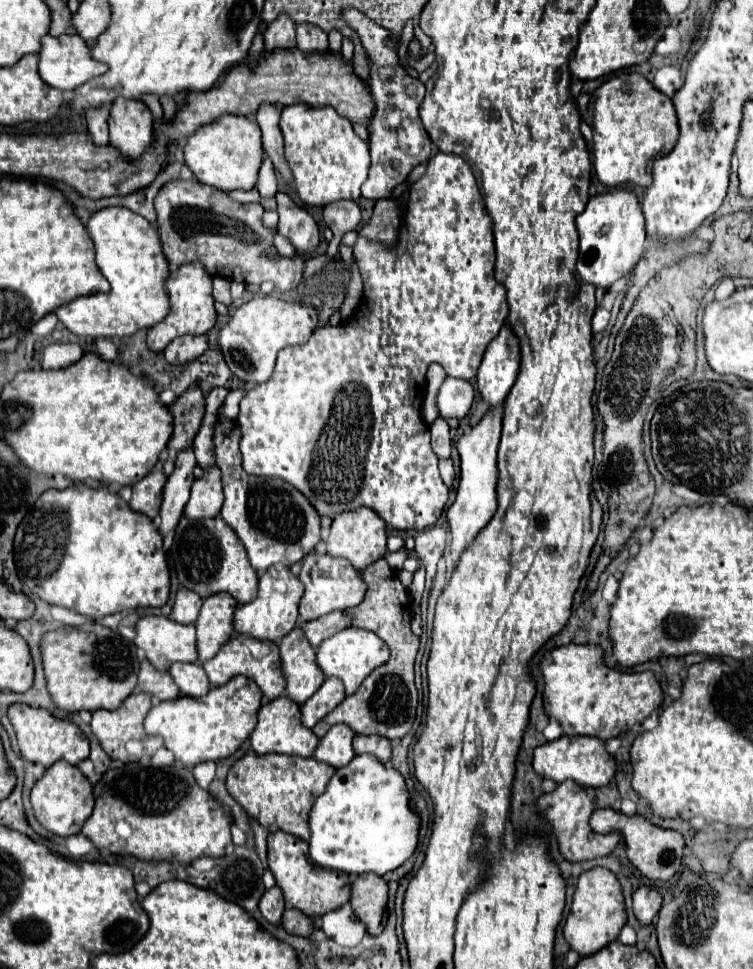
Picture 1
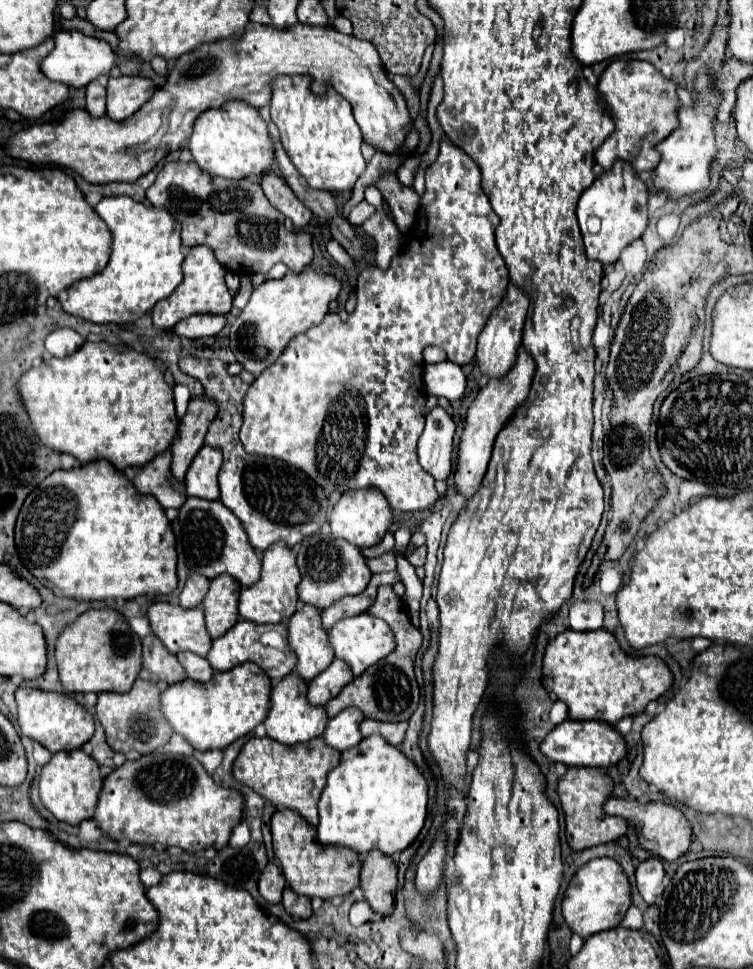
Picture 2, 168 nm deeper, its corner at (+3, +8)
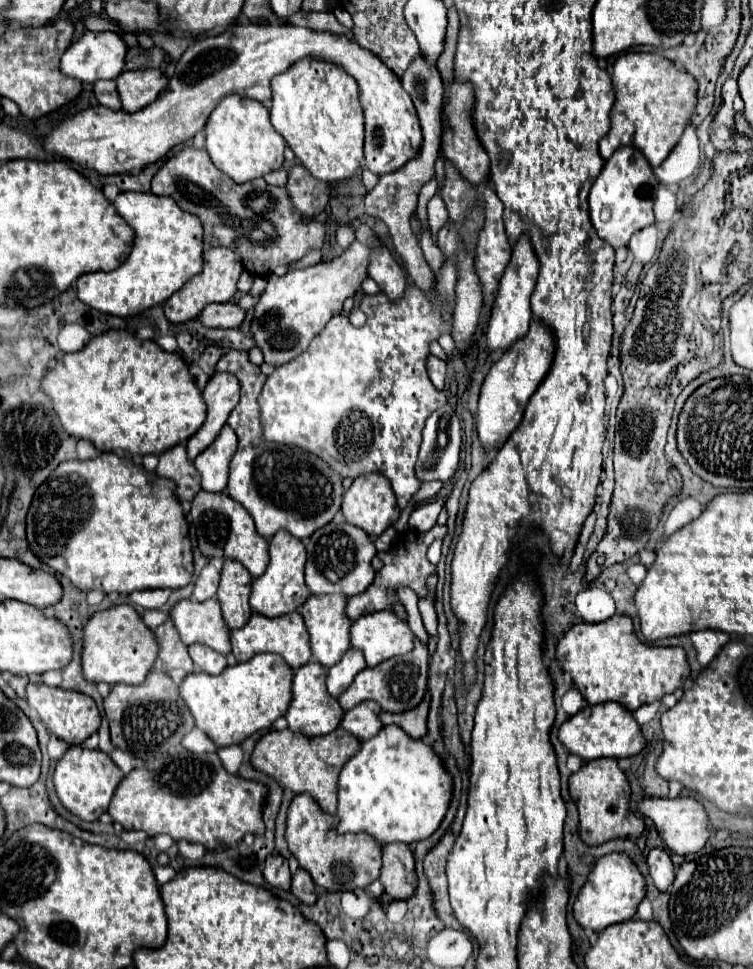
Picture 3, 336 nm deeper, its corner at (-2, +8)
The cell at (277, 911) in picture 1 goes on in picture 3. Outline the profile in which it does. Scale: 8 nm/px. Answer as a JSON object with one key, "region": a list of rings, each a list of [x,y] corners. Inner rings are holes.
{"region":[[[270,854],[264,862],[264,878],[272,888],[290,890],[290,870],[288,860],[280,854]]]}

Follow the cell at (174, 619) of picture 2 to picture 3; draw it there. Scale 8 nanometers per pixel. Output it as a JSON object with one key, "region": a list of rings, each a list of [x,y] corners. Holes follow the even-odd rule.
{"region":[[[216,598],[204,602],[182,600],[170,612],[184,644],[206,644],[220,654],[230,654],[230,628],[222,620],[222,608]]]}

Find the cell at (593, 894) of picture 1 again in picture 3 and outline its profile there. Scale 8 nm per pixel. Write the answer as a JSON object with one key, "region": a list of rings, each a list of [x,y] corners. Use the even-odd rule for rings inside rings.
{"region":[[[612,852],[596,862],[594,870],[588,876],[588,882],[584,884],[572,906],[572,914],[582,928],[592,928],[594,932],[600,932],[610,924],[630,920],[636,914],[636,908],[644,896],[646,896],[646,880],[638,870],[638,866],[632,862],[628,854]]]}

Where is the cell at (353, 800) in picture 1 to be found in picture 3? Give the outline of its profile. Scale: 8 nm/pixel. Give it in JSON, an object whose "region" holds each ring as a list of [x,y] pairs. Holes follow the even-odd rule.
{"region":[[[384,726],[374,738],[362,742],[362,748],[348,760],[338,782],[338,832],[368,832],[378,844],[404,842],[414,844],[428,838],[446,816],[454,782],[440,756],[424,740],[410,738],[400,726]]]}

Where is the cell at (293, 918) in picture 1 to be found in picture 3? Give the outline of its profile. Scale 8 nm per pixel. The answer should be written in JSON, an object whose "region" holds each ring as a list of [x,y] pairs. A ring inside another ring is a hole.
{"region":[[[302,868],[296,870],[296,874],[292,876],[292,894],[296,898],[300,898],[304,904],[312,906],[316,902],[316,886],[314,886],[314,880],[310,878],[310,874]]]}

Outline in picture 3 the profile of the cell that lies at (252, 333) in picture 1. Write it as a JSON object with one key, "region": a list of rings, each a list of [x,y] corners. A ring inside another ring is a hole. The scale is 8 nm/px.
{"region":[[[354,240],[346,252],[330,262],[318,262],[304,270],[292,270],[282,278],[270,276],[260,302],[254,308],[250,326],[256,346],[264,352],[264,360],[268,364],[280,366],[300,356],[314,340],[314,336],[322,332],[324,324],[342,312],[344,300],[352,298],[364,278],[368,278],[372,250],[374,246]]]}

